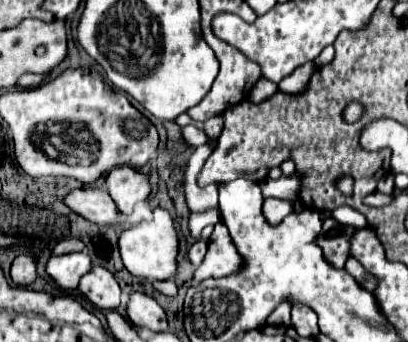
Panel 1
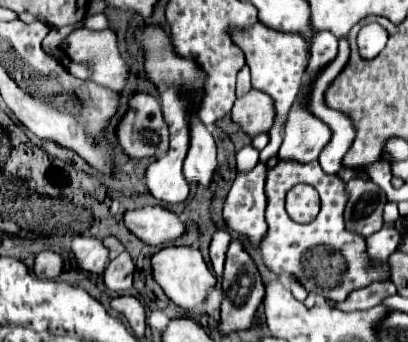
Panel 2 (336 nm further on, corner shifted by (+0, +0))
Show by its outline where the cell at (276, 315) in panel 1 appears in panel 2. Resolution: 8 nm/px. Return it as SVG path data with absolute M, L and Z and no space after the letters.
M258 162L252 170L240 172L232 184L232 190L224 204L224 220L238 234L246 234L246 238L258 246L266 234L266 194L264 194L264 178L266 178L266 162Z

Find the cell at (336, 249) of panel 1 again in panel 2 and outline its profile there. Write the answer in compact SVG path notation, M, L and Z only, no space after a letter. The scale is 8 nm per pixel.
M354 168L356 176L348 180L348 204L344 210L346 228L360 234L370 236L384 226L382 210L386 204L386 192L370 180L362 178L362 172Z

